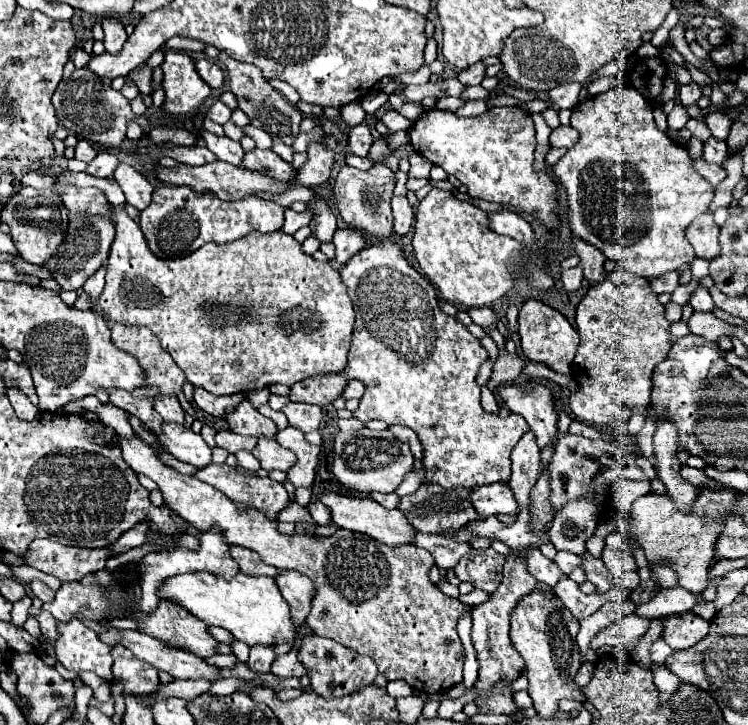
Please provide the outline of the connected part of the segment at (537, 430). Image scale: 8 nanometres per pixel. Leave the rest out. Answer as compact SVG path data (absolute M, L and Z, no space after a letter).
M503 383L499 387L499 397L505 401L505 405L525 417L529 429L535 433L539 447L549 445L551 441L557 439L557 411L555 411L555 401L553 393L535 383L531 391L525 391L519 387L519 383Z

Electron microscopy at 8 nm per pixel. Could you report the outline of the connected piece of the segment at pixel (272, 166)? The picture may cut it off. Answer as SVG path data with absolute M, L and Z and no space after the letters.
M253 149L253 151L245 153L241 167L249 169L249 171L265 173L279 183L291 183L295 173L297 173L297 169L291 163L283 161L277 153L261 151L261 149Z

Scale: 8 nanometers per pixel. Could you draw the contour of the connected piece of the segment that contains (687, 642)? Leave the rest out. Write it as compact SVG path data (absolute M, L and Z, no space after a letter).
M695 613L669 615L663 619L663 625L663 639L673 651L693 647L709 633L709 623Z

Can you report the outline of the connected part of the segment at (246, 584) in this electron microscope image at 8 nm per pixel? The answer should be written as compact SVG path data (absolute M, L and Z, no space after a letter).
M207 571L187 573L179 577L167 577L157 587L157 597L169 603L177 603L187 609L191 615L201 619L207 627L223 627L235 639L247 643L249 647L261 645L277 645L277 643L293 643L297 637L297 629L291 625L289 605L283 599L275 579L271 577L253 577L245 573L237 573L231 579L221 575L211 575Z

